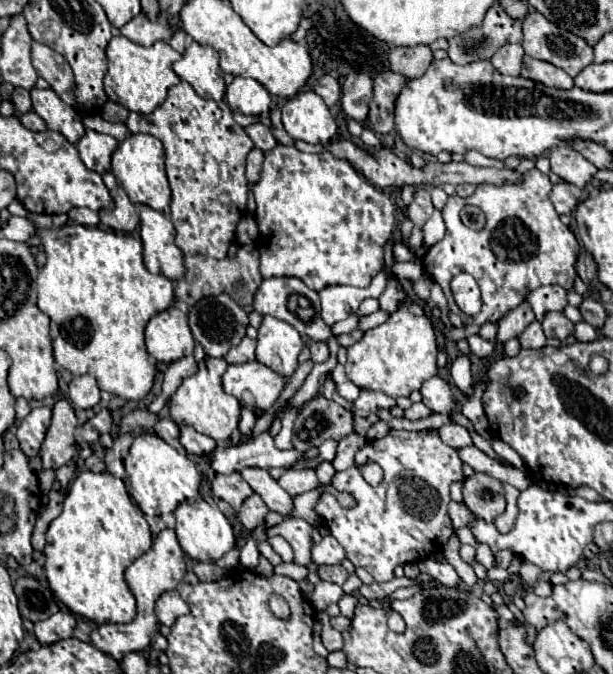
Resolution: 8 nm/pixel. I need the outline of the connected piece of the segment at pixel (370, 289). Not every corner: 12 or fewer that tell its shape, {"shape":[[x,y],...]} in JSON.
{"shape":[[385,272],[367,288],[325,286],[321,318],[327,326],[351,316],[361,300],[379,298]]}

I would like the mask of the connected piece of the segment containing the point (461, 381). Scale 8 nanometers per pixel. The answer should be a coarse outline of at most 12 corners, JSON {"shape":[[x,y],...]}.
{"shape":[[459,354],[451,364],[455,386],[469,398],[473,376],[469,356]]}

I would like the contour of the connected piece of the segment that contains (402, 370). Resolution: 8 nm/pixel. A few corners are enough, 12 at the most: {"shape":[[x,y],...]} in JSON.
{"shape":[[401,302],[347,348],[359,388],[393,398],[437,374],[425,308]]}

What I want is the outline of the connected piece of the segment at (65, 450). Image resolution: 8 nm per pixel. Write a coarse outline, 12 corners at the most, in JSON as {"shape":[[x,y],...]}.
{"shape":[[65,398],[39,450],[43,468],[67,464],[75,452],[77,416]]}

